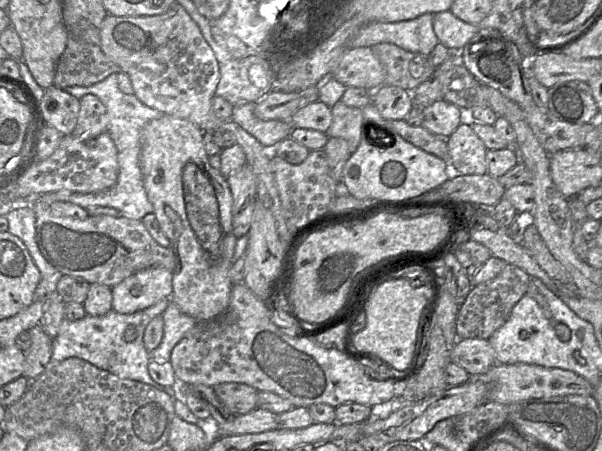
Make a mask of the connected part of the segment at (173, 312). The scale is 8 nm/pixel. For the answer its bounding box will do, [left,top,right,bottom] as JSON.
[150,301,197,362]

